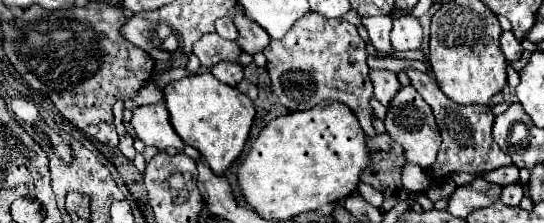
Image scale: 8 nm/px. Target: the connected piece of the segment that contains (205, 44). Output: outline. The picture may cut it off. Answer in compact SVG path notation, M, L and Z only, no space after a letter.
M208 33L194 45L194 55L200 59L202 67L214 67L220 61L232 61L238 63L242 49L236 45L236 41L222 39L218 33Z

